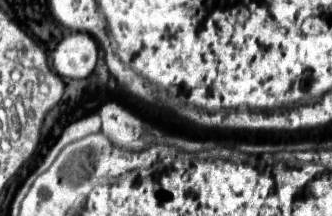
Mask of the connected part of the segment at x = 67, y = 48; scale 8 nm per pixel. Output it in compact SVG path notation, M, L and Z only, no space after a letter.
M68 34L52 50L54 70L64 79L86 78L94 71L98 52L98 44L90 34Z

